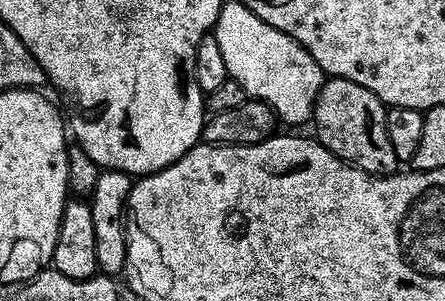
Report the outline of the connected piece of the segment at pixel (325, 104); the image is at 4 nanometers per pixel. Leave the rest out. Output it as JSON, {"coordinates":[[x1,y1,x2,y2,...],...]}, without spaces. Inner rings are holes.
{"coordinates":[[331,77,325,81,313,106,312,122,317,128,314,134,328,151,368,174,381,177,395,174,400,163,386,135,386,114,387,107,368,88,345,78]]}

